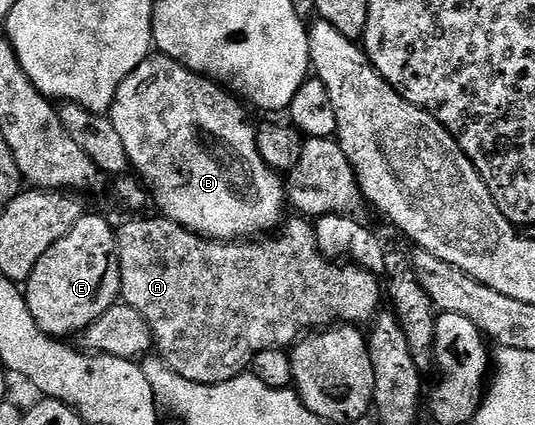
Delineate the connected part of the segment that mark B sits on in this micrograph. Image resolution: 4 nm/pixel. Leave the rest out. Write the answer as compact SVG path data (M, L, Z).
M153 52L123 80L107 115L123 139L123 148L127 148L130 167L147 187L152 205L157 205L161 209L158 211L175 224L212 242L253 240L268 235L276 231L286 217L286 183L282 175L259 156L257 126L249 123L249 114L244 108L242 99L225 87L188 70L166 54Z

